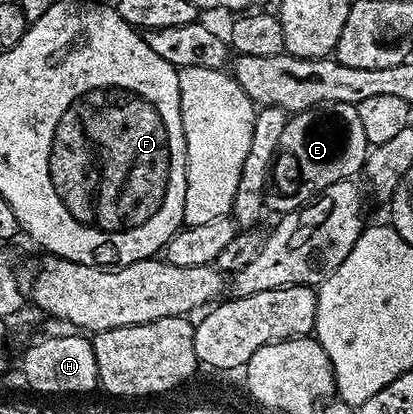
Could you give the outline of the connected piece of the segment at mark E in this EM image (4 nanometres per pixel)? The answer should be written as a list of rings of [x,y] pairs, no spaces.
[[[330,101],[293,114],[286,122],[284,135],[278,140],[272,184],[266,194],[266,209],[275,209],[278,215],[293,213],[332,187],[332,183],[357,178],[363,172],[367,152],[364,127],[356,105]]]

